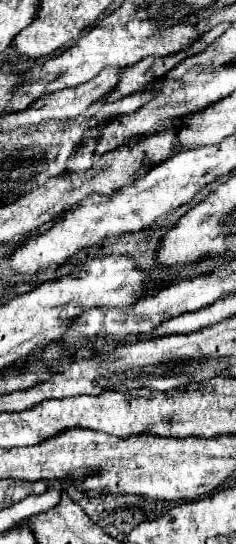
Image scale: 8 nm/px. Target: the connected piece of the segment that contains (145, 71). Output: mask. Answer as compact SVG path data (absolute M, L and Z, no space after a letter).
M174 55L162 57L162 59L146 57L146 59L138 61L136 65L126 67L126 75L122 75L122 83L110 95L106 95L106 99L100 99L100 103L112 103L112 101L128 97L136 91L142 91L150 83L162 79L176 65L178 65L178 61L174 59Z

